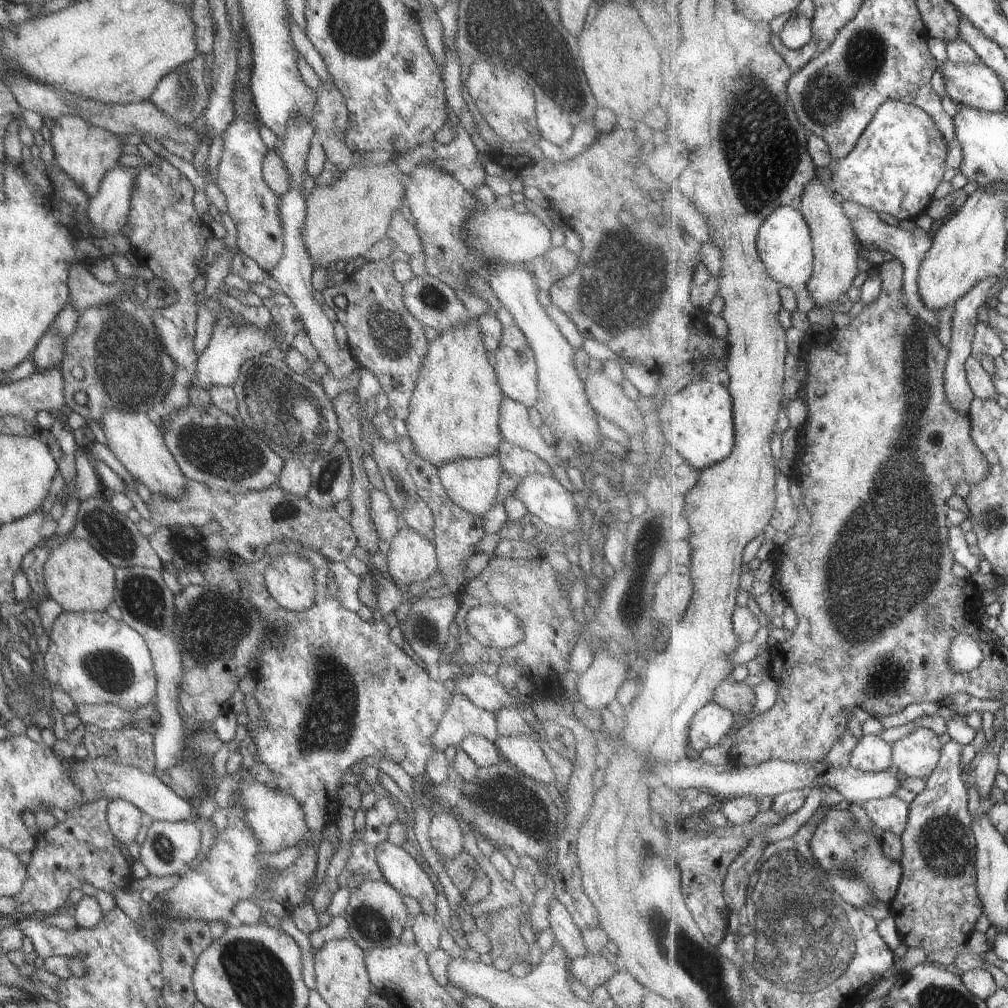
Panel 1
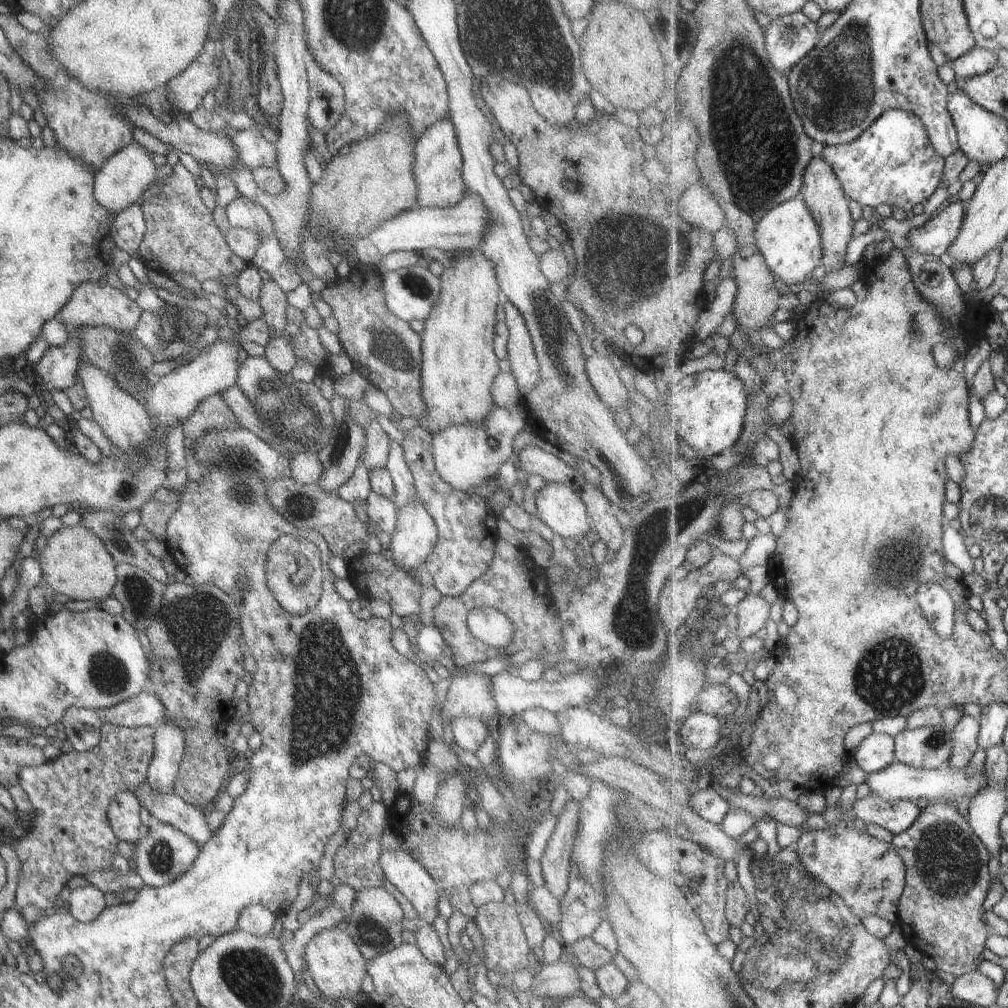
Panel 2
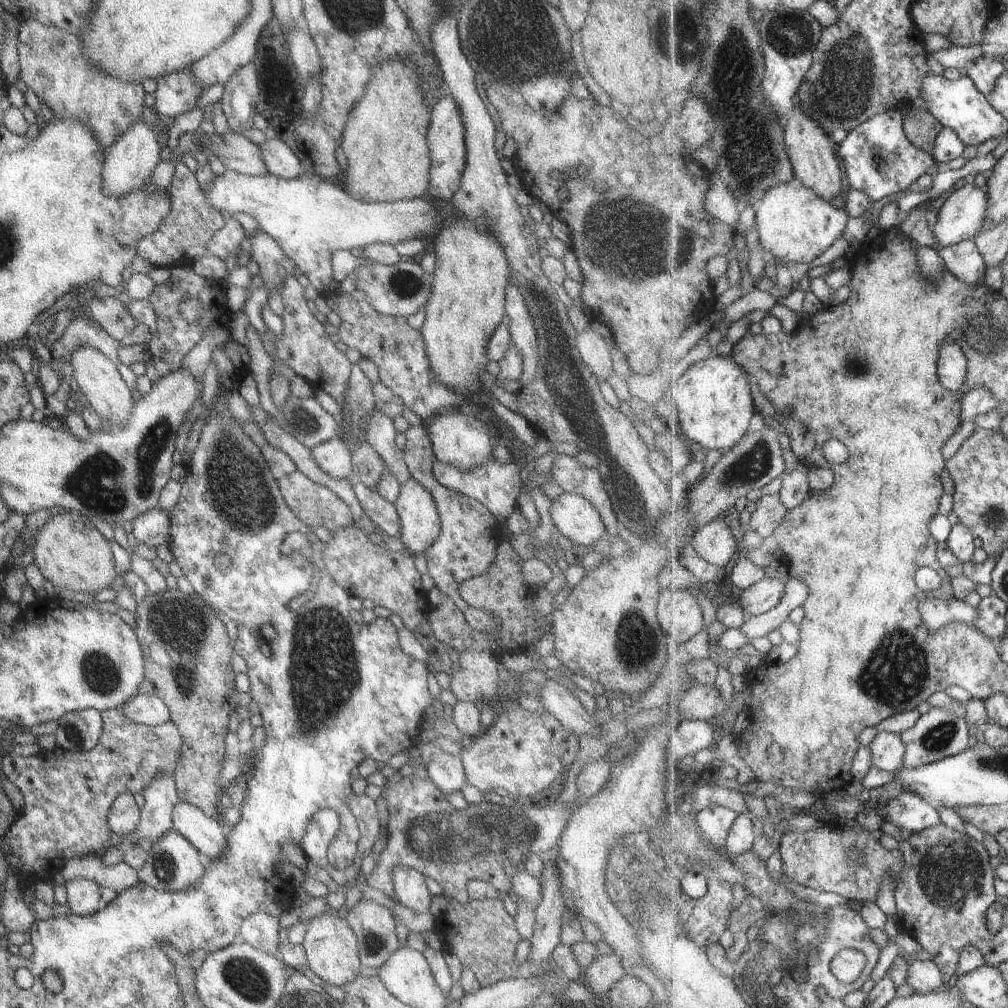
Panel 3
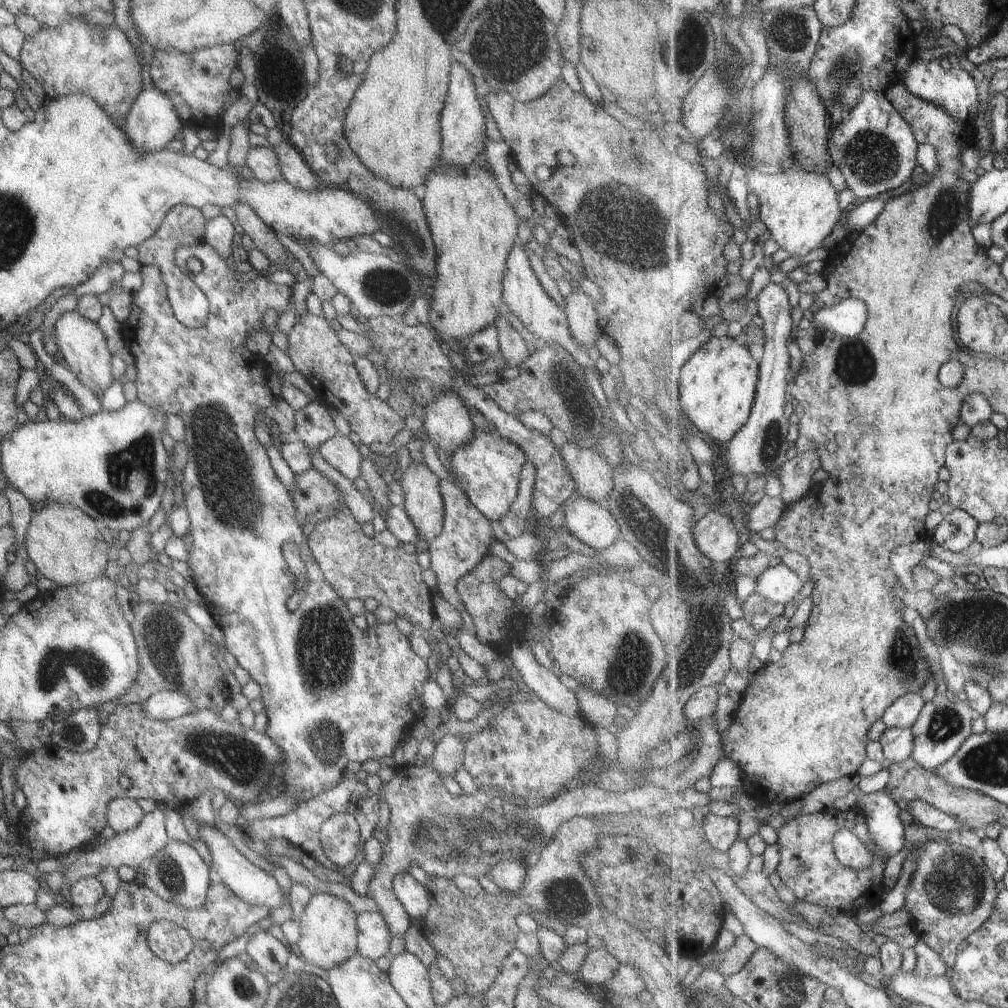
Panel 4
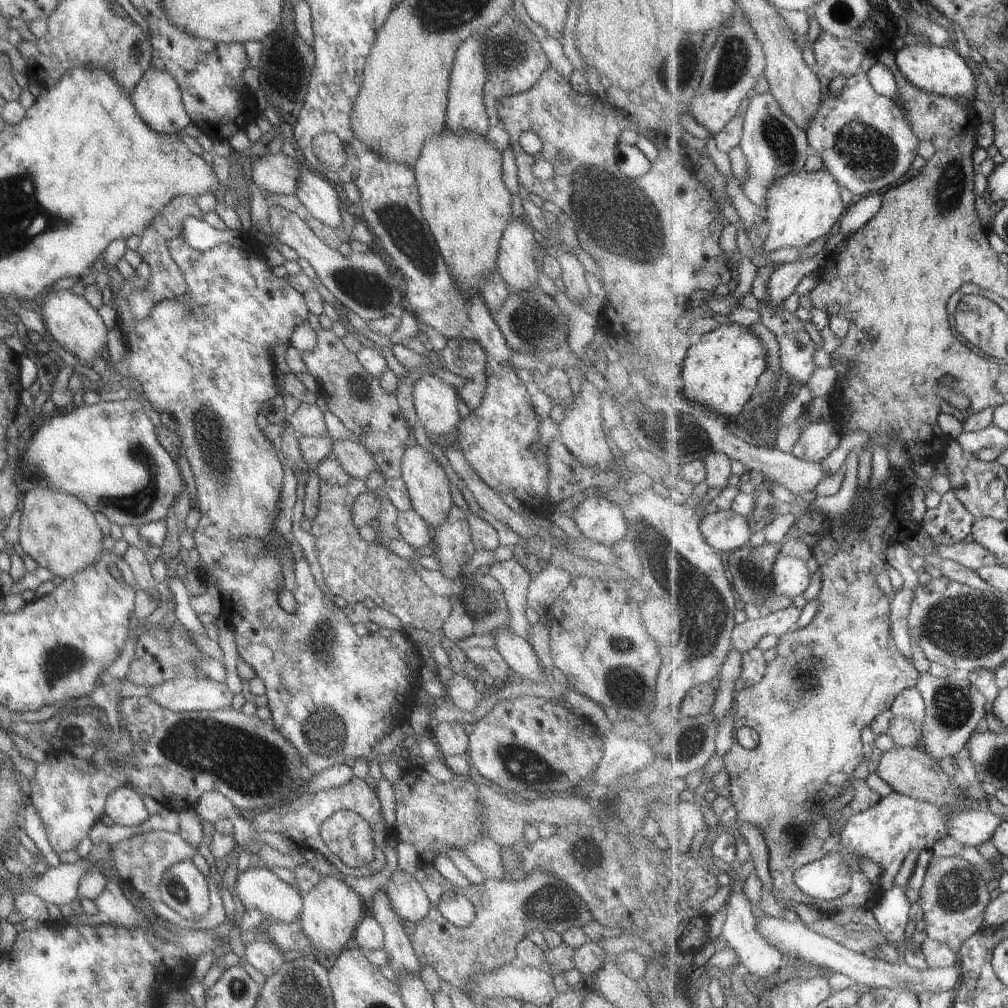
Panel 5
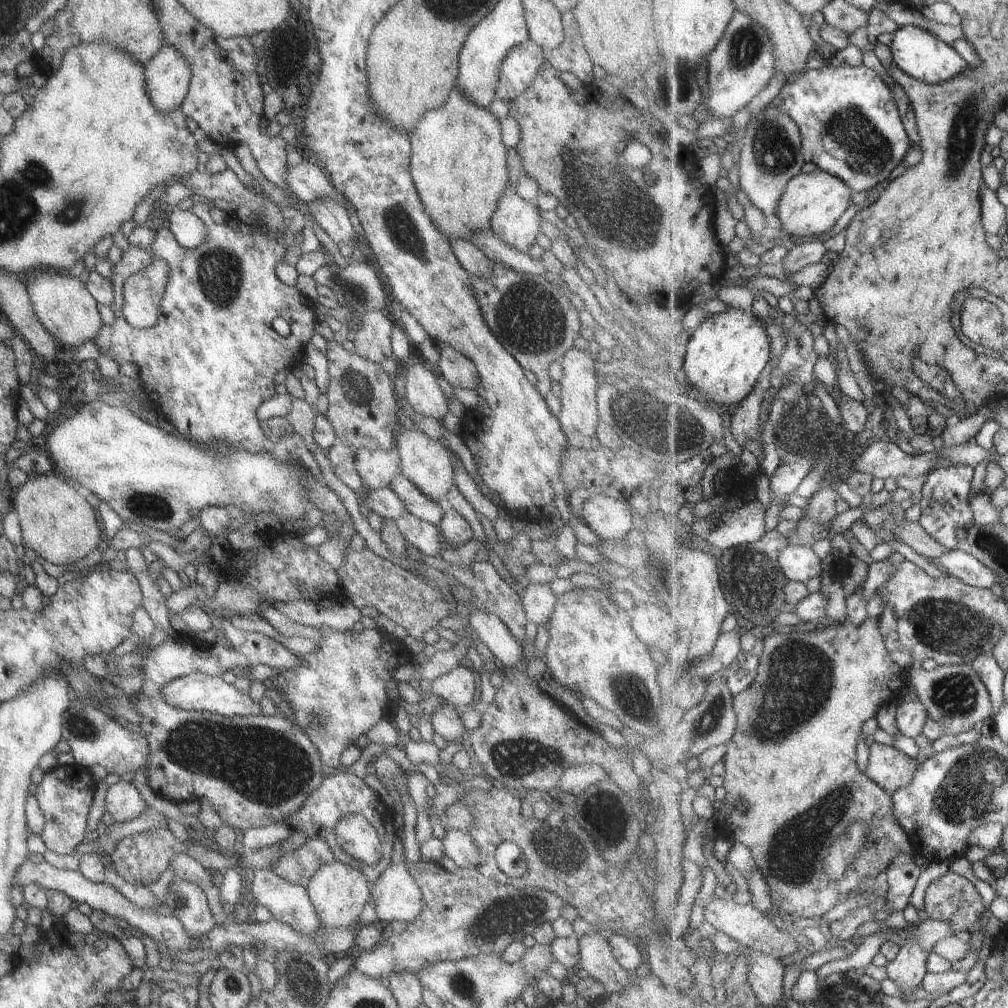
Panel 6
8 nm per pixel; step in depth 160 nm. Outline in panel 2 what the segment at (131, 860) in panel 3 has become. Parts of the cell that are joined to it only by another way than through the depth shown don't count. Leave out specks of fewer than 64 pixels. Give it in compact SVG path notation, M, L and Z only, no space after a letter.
M171 723L154 727L153 752L144 782L151 790L171 793L173 779L184 751L182 730Z

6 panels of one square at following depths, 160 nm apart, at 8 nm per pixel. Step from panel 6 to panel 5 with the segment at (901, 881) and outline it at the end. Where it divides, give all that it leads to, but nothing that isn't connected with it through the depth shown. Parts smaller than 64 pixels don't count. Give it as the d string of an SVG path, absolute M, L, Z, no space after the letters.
M892 888L884 891L878 905L873 908L877 927L881 930L889 943L894 947L901 947L905 943L905 928L911 918L911 902L901 888Z

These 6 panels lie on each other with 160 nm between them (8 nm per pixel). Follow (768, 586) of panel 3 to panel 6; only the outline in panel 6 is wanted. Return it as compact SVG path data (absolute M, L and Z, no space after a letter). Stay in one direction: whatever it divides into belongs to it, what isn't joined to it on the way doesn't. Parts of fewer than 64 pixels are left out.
M789 544L778 556L788 582L806 583L823 573L821 558L811 548Z

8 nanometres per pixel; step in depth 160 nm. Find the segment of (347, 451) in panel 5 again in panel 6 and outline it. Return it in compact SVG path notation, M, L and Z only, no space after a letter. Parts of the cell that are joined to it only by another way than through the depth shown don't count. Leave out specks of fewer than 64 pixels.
M363 447L354 450L354 469L368 490L387 487L399 472L398 468L399 457L395 448L379 450Z

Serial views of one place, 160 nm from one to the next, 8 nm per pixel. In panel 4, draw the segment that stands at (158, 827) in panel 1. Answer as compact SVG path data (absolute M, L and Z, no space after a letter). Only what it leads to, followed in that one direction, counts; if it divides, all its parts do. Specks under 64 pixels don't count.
M168 840L153 853L144 867L142 884L164 901L172 902L184 909L198 907L204 901L210 883L208 866L186 842Z

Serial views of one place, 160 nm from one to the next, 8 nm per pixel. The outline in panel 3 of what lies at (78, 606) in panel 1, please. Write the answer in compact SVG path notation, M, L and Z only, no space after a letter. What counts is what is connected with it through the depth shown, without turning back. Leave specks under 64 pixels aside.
M54 511L53 516L39 527L32 552L33 563L37 566L39 574L49 580L56 590L81 590L92 596L106 589L117 576L105 537L95 529L91 519L72 511Z

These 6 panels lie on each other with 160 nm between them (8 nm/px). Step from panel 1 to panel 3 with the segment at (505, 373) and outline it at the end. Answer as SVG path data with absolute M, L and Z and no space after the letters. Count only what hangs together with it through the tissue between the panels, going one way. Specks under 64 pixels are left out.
M511 280L504 292L504 315L509 320L510 343L517 349L522 369L518 381L528 385L536 371L537 337L523 297Z

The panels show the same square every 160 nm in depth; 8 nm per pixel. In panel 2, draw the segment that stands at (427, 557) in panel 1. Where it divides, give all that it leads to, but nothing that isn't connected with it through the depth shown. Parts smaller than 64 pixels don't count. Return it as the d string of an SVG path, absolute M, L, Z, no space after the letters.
M417 501L397 506L389 552L395 565L410 572L423 568L436 541L436 528L423 505Z

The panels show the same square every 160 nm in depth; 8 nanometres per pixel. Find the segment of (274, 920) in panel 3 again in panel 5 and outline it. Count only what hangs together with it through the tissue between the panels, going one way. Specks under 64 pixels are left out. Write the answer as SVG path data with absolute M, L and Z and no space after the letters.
M258 938L244 944L245 950L241 961L249 962L255 970L269 978L283 963L283 952L271 941Z

